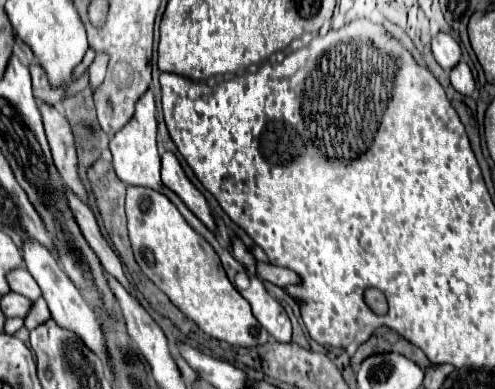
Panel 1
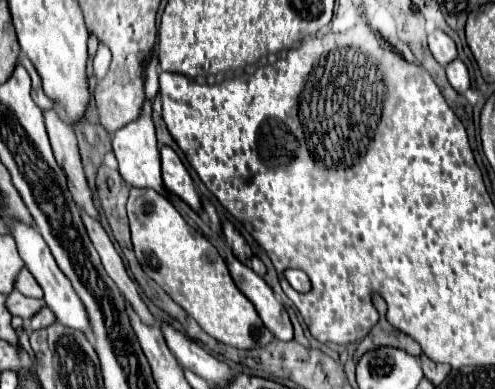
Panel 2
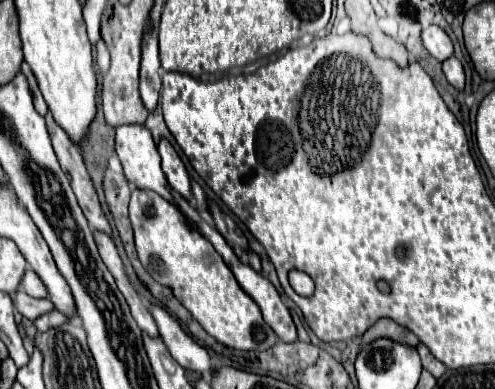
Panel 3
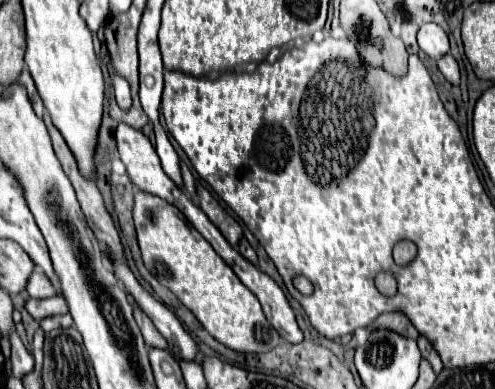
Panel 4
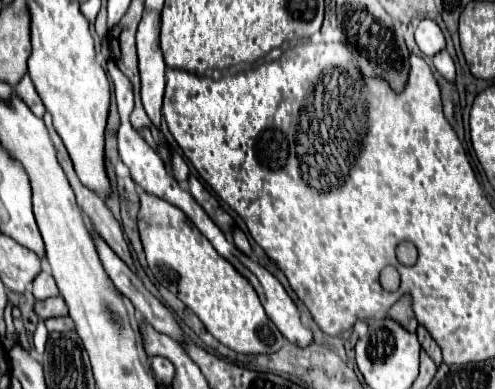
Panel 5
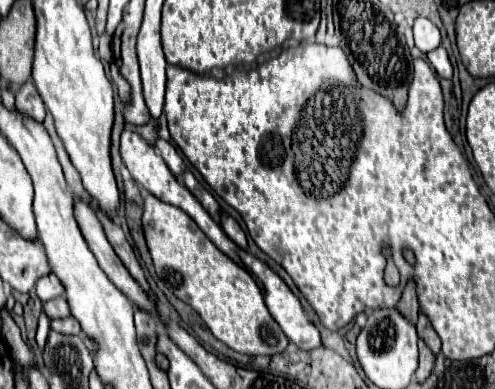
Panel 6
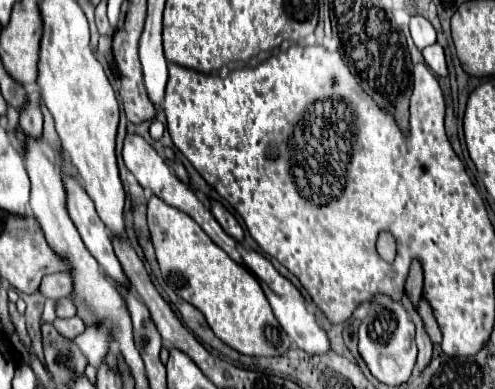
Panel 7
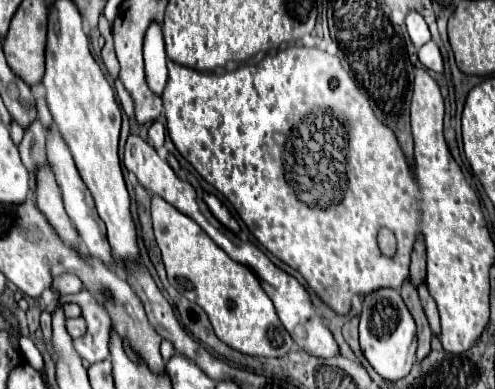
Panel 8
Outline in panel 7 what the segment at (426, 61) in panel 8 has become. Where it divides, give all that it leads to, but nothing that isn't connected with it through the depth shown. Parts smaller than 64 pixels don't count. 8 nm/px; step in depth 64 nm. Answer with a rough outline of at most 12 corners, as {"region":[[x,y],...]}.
{"region":[[440,44],[422,50],[426,64],[448,76],[444,50]]}

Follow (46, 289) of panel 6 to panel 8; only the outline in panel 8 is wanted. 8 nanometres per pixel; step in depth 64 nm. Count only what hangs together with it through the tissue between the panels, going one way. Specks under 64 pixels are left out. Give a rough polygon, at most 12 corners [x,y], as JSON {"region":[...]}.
{"region":[[74,274],[52,278],[50,290],[60,296],[76,294],[82,280]]}

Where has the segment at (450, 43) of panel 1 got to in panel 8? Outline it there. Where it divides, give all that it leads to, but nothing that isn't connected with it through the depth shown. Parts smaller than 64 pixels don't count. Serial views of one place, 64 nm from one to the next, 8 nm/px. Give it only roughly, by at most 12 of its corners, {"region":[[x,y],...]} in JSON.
{"region":[[418,12],[406,16],[408,34],[416,48],[432,40],[428,24]]}

